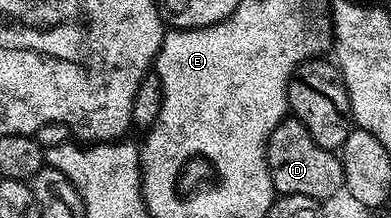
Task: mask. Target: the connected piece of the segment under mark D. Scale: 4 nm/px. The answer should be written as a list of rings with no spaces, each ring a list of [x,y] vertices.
[[[286,117],[273,130],[267,141],[265,160],[271,173],[273,190],[278,196],[302,195],[318,201],[324,201],[343,187],[345,174],[341,168],[341,160],[332,151],[324,151],[307,133],[307,129],[299,120]]]

